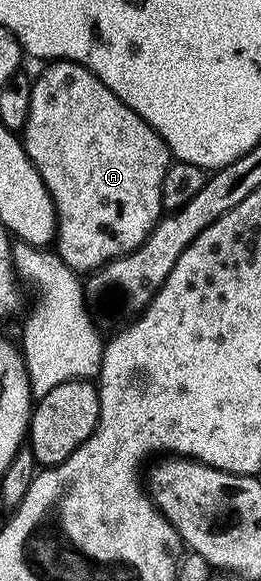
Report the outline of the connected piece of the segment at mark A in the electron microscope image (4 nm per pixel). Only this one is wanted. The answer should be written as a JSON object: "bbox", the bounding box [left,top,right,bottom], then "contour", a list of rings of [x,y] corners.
{"bbox":[23,59,171,273],"contour":[[[58,59],[50,62],[41,71],[41,76],[34,81],[33,87],[28,88],[29,92],[29,115],[26,117],[23,128],[23,142],[25,151],[31,157],[37,172],[43,177],[45,188],[53,199],[53,207],[57,211],[57,233],[55,236],[55,250],[61,256],[61,260],[75,272],[92,273],[108,264],[110,261],[116,261],[123,255],[130,254],[137,250],[138,247],[145,246],[145,240],[153,234],[159,220],[163,215],[163,192],[165,189],[165,175],[169,172],[171,166],[171,156],[169,147],[159,137],[159,133],[139,113],[132,111],[95,73],[91,73],[83,65],[71,62],[70,59]]]}

